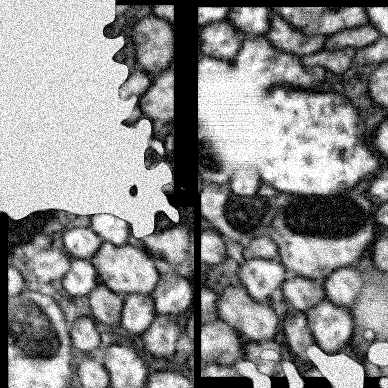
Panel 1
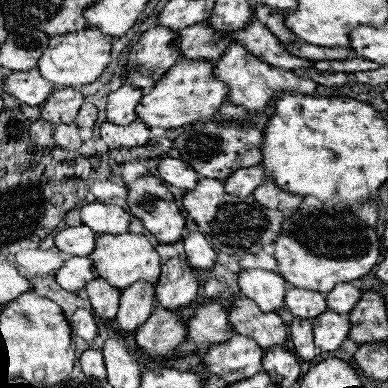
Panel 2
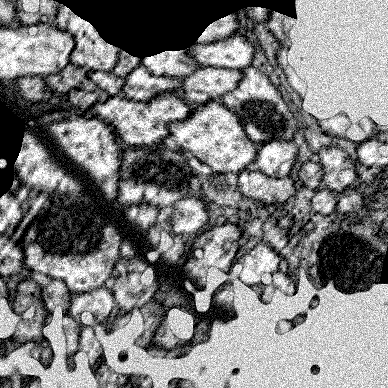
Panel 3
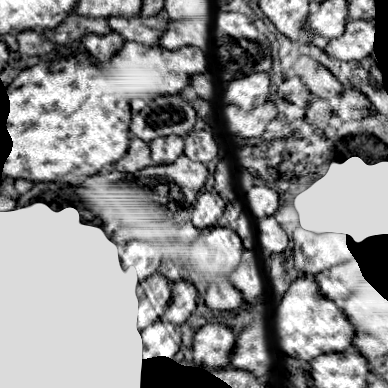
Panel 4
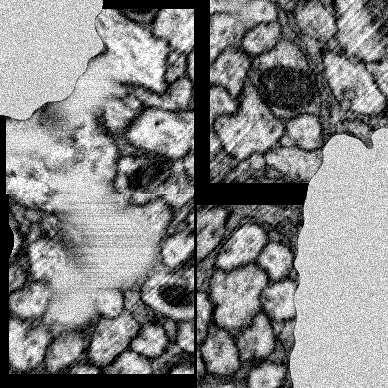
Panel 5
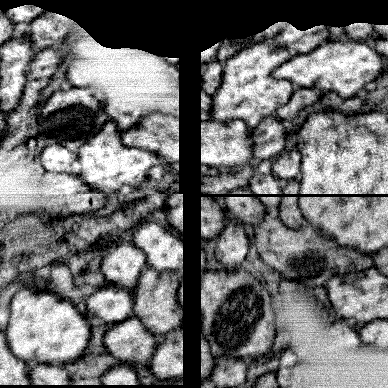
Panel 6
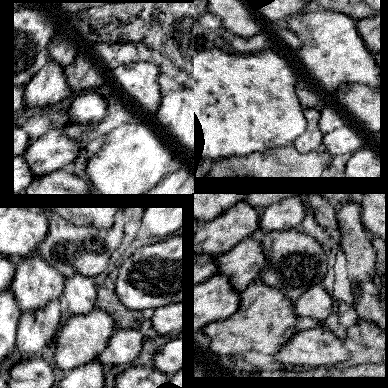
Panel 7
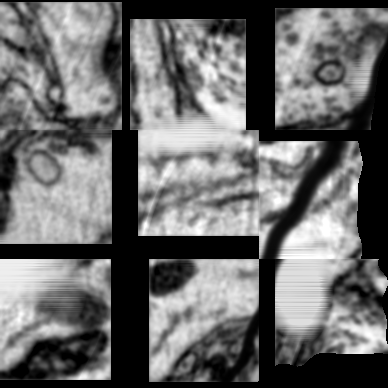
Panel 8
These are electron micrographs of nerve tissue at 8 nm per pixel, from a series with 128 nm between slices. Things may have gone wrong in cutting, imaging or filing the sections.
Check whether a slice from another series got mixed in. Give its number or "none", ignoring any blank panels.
8

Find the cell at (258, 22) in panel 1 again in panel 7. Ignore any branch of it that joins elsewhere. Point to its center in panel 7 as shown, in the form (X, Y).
(224, 234)

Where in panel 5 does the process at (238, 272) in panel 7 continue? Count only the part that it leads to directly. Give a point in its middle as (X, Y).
(232, 69)

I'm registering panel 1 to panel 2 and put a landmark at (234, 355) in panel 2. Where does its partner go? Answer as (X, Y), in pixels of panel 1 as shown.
(224, 343)

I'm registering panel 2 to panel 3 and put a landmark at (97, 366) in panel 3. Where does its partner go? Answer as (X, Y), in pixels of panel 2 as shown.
(302, 355)

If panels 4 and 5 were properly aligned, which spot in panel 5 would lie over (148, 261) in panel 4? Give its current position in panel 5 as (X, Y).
(121, 304)

